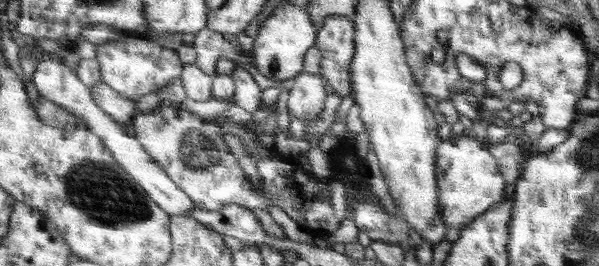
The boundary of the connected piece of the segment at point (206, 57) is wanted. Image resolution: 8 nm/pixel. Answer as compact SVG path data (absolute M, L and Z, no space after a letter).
M207 27L195 35L193 48L196 50L196 61L194 64L206 74L217 76L215 71L220 58L228 58L234 62L242 59L240 52L226 42L222 35L208 30Z

